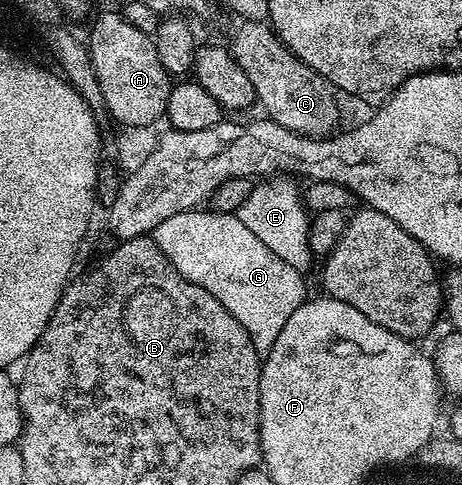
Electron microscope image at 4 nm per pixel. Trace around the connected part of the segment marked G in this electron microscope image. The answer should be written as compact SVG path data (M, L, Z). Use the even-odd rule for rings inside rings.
M214 209L203 210L179 212L170 219L165 219L153 229L151 234L153 241L163 251L177 273L183 275L193 285L210 291L211 295L219 299L235 319L239 319L240 325L251 339L252 346L255 347L257 356L264 359L275 345L284 324L291 319L292 312L297 311L307 299L304 274L284 262L275 251L256 238L252 230L244 226L236 212L221 213Z

